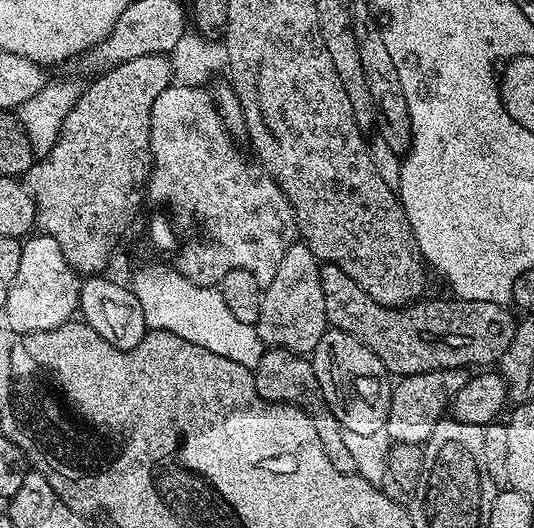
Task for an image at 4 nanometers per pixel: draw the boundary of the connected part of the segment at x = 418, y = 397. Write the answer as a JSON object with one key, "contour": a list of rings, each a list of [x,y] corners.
{"contour":[[[460,368],[433,369],[401,378],[390,390],[390,413],[386,417],[385,436],[390,436],[389,440],[394,443],[425,443],[436,423],[447,412],[452,398],[460,391],[460,387],[464,387],[464,383],[468,383],[470,376],[465,368]]]}

